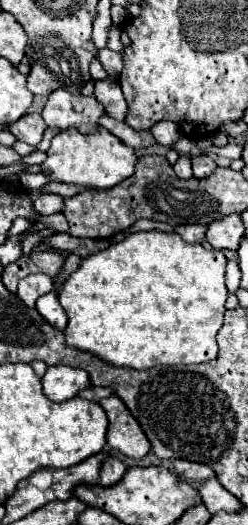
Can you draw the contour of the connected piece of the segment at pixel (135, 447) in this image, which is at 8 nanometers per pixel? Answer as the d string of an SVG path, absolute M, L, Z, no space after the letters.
M111 395L107 399L101 399L99 405L105 409L109 417L107 445L111 449L121 451L127 457L143 459L151 451L151 447L143 429L139 427L135 417L131 417L125 403L117 395Z

